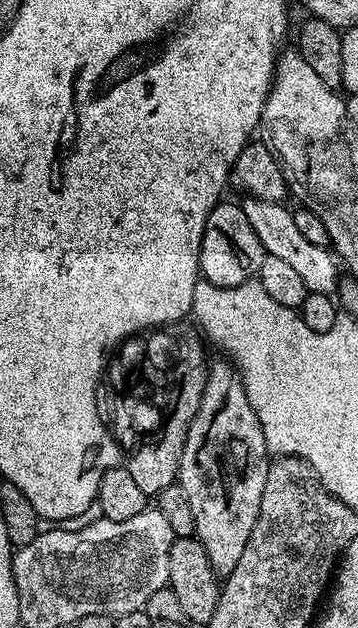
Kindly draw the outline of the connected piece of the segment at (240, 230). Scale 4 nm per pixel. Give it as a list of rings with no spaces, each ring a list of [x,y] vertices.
[[[221,200],[213,212],[209,212],[209,220],[201,236],[199,272],[215,286],[236,286],[256,277],[265,257],[261,240],[257,240],[257,232],[253,232],[249,220],[245,220],[242,205],[238,201],[227,201]]]

